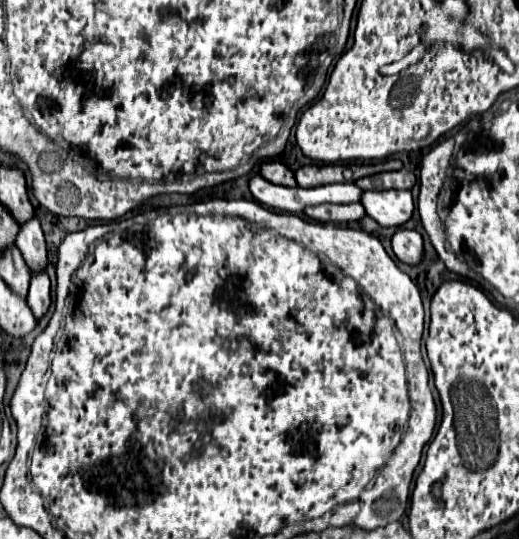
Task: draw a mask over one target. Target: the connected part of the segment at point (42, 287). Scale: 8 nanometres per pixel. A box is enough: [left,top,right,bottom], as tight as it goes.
[28,273,50,319]

